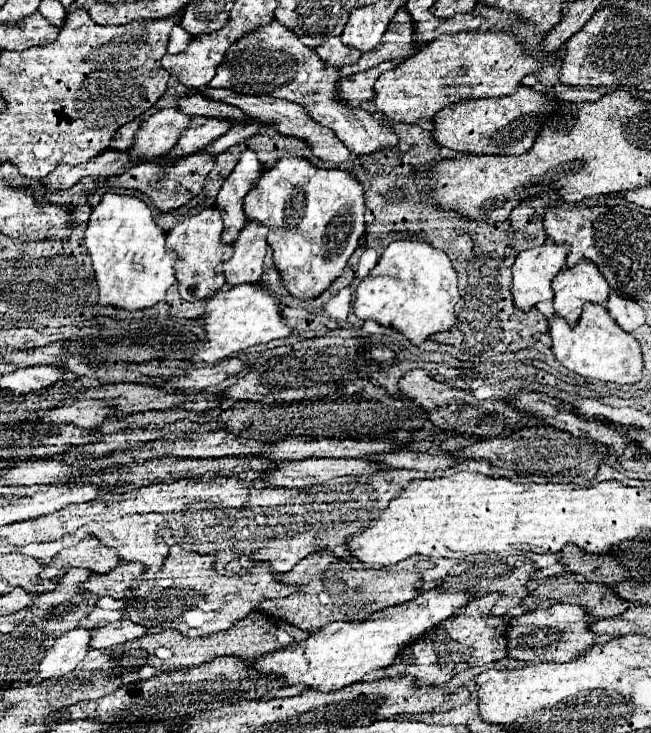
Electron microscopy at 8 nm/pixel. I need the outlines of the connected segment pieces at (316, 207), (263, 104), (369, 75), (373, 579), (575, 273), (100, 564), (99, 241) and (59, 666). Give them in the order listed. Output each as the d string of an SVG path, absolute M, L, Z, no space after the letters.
M284 154L272 168L262 170L262 176L244 198L244 212L248 220L272 228L268 244L274 248L274 264L280 270L288 292L298 298L314 298L342 274L348 258L358 248L358 240L364 234L364 186L346 170L316 168L302 156Z
M204 88L204 96L214 98L214 100L220 100L220 102L226 102L226 104L234 104L234 106L238 106L240 110L244 110L246 116L256 118L256 120L262 120L262 122L268 124L268 126L272 124L272 126L274 126L280 134L284 134L284 136L298 136L298 138L304 138L304 140L310 144L312 152L314 152L320 160L338 164L338 162L344 162L344 160L354 160L354 158L358 158L356 154L352 154L352 152L336 138L336 134L334 134L330 128L326 128L326 126L318 124L316 120L312 120L312 118L308 116L308 112L304 112L304 108L300 108L300 104L292 104L292 102L288 102L288 100L280 100L280 98L272 98L272 96L244 96L244 94L238 94L238 92L232 92L232 90L214 90L214 88Z
M390 60L390 62L382 62L378 64L376 68L368 68L360 74L352 74L352 76L346 76L346 78L340 78L338 80L338 90L340 90L340 96L344 100L348 100L352 106L360 106L362 100L368 100L374 96L374 80L384 74L386 70L392 70L398 62L396 60Z
M322 548L320 552L308 554L290 572L278 574L278 580L284 584L298 584L300 590L286 598L266 600L266 604L260 604L258 610L274 618L284 618L302 630L318 630L334 620L358 620L360 614L370 616L388 606L416 598L420 592L418 584L422 582L422 576L408 570L354 570L346 560L332 554L330 548Z
M580 260L574 268L564 268L552 280L554 310L558 316L576 324L584 302L604 302L610 294L610 286L602 272L590 260Z
M86 536L76 546L76 550L78 550L76 566L88 568L88 570L98 572L98 574L106 574L122 562L122 558L116 554L116 550L100 544L100 540L94 536Z
M106 192L92 210L84 244L92 256L92 266L100 290L100 304L112 304L128 310L148 308L160 302L166 290L176 282L176 254L166 248L166 232L156 224L152 210L136 196Z
M82 626L62 634L60 638L54 638L48 646L46 656L38 666L38 678L48 680L68 676L76 668L76 664L86 658L88 650L90 650L90 634Z

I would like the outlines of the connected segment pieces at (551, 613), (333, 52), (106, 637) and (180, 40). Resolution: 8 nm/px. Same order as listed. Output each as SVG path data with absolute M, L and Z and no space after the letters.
M554 604L546 610L532 610L510 622L508 628L508 656L522 662L570 662L584 656L594 644L598 634L592 634L592 616L576 604Z
M330 38L326 44L316 48L316 54L328 62L334 68L340 68L344 64L354 64L354 60L360 58L362 52L356 52L354 48L348 48L346 44L342 44L340 38Z
M118 620L112 624L100 624L92 632L92 648L114 648L128 640L146 636L148 628L132 624L132 620Z
M176 24L176 28L172 28L172 32L170 32L168 52L170 52L170 54L178 54L178 52L182 52L182 50L188 46L190 38L192 38L192 36L190 36L180 24Z

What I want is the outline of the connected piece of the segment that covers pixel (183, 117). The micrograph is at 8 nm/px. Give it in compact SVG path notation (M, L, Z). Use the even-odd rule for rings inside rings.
M178 108L154 112L148 120L140 124L140 130L136 132L132 156L136 160L150 160L154 156L170 152L170 148L182 136L184 128L188 128L190 120L192 116L180 112Z

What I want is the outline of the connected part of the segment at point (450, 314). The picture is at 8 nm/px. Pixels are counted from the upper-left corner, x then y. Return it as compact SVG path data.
M404 238L404 240L394 240L384 254L380 256L378 264L370 270L370 274L356 286L356 300L354 300L354 314L362 320L376 320L382 326L392 326L398 332L402 332L412 344L424 342L430 334L448 330L456 322L454 306L460 300L458 294L458 276L456 270L440 248L434 248L426 240L414 240L414 238Z

